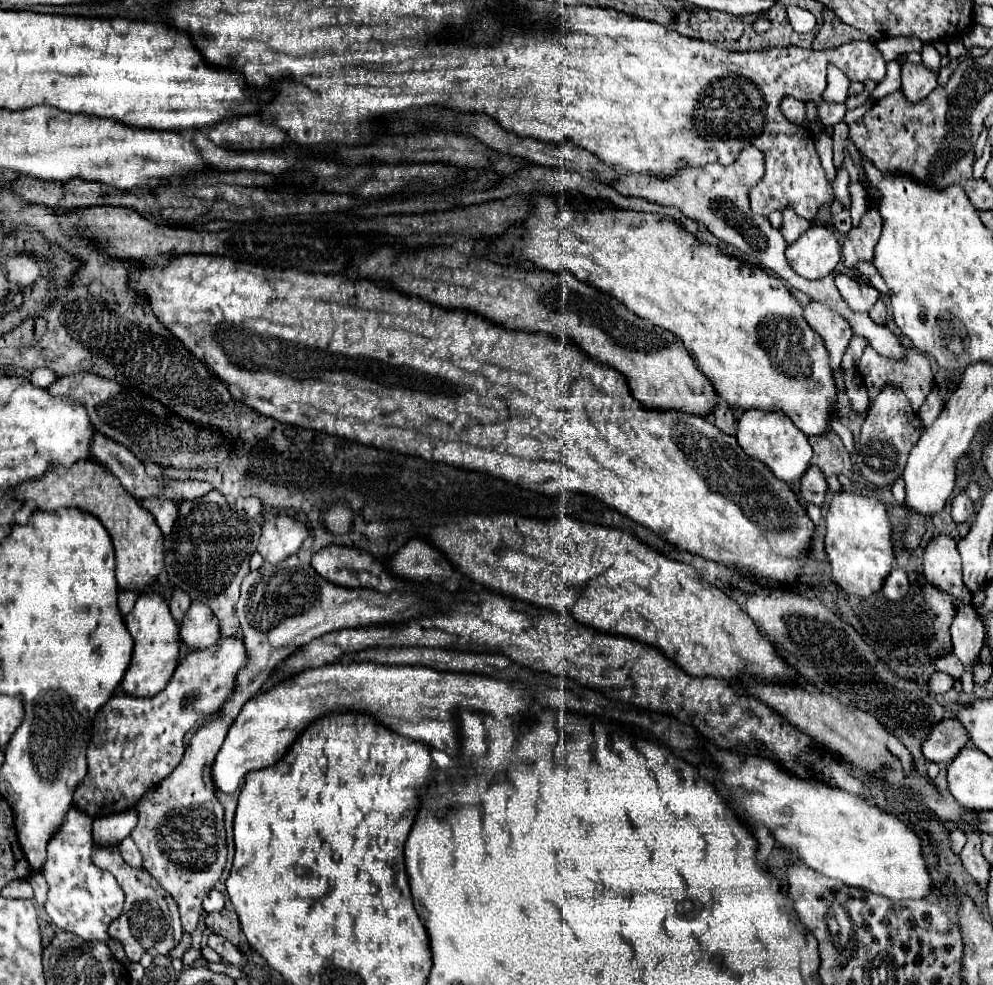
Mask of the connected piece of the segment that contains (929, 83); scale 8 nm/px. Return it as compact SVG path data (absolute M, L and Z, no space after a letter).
M904 63L902 65L902 91L910 101L922 101L938 87L936 71L928 69L924 63Z

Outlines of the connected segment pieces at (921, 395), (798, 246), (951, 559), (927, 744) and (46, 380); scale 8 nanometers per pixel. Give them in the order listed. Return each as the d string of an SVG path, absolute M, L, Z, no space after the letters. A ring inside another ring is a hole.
M868 345L868 347L864 349L864 355L862 355L860 363L858 363L858 371L860 371L862 379L864 379L864 385L866 385L866 389L868 389L868 397L870 397L870 399L874 399L886 383L894 383L894 385L900 387L900 389L904 391L904 395L910 399L914 411L920 409L920 405L922 405L924 399L930 395L932 385L934 385L934 375L932 375L928 357L926 357L924 353L920 353L918 349L914 349L914 347L908 347L908 349L906 349L906 355L904 355L900 361L896 361L896 359L890 359L890 357L882 357L878 351L874 351L874 349Z
M810 227L800 239L786 249L790 267L804 279L826 277L840 261L840 243L834 231L826 227Z
M938 535L926 545L926 549L924 549L924 577L928 579L930 585L934 585L936 589L950 595L954 607L960 606L960 603L966 603L966 599L971 603L972 597L963 583L962 563L960 563L960 555L956 549L956 541L952 537Z
M958 719L940 721L930 737L922 743L922 753L928 761L934 763L950 763L960 749L968 745L968 733Z
M34 369L30 375L30 383L34 387L48 387L54 379L56 379L54 371L46 371L46 369Z

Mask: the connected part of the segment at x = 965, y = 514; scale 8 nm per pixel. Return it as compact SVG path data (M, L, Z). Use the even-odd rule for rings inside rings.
M960 491L960 493L952 499L952 519L954 519L956 523L968 521L972 513L974 513L974 503L972 503L970 497L966 495L966 491Z

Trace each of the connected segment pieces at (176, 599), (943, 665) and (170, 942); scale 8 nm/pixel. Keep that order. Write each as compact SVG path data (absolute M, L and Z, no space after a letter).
M174 589L174 595L172 595L172 599L170 599L170 613L174 615L174 621L180 625L182 623L182 619L184 619L184 615L186 615L186 611L190 609L190 597L186 595L186 591L178 591L178 589Z
M948 653L946 657L934 659L934 667L936 667L936 671L944 671L952 677L960 677L964 673L964 665L952 653Z
M94 847L92 863L110 871L126 895L122 915L110 923L110 937L124 945L128 959L140 961L144 953L150 953L152 957L168 955L176 947L176 941L172 937L172 917L166 905L166 891L144 869L136 869L124 863L118 847Z

